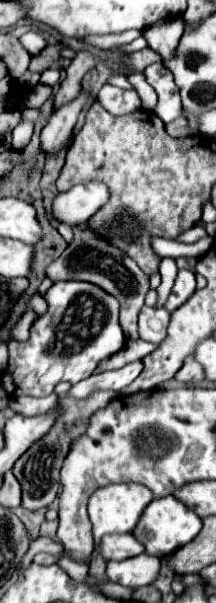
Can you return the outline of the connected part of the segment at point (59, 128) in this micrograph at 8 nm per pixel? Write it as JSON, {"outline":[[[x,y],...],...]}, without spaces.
{"outline":[[[81,89],[79,95],[77,95],[73,101],[61,105],[61,107],[51,115],[49,123],[47,123],[47,125],[43,127],[43,131],[41,131],[41,149],[43,149],[45,153],[59,151],[59,149],[63,147],[63,143],[69,139],[69,135],[71,135],[71,131],[73,131],[73,127],[75,127],[75,123],[77,123],[77,119],[79,119],[79,113],[81,113],[81,111],[85,109],[85,105],[87,105],[89,101],[93,101],[93,99],[97,99],[97,97],[93,97],[89,91]]]}

